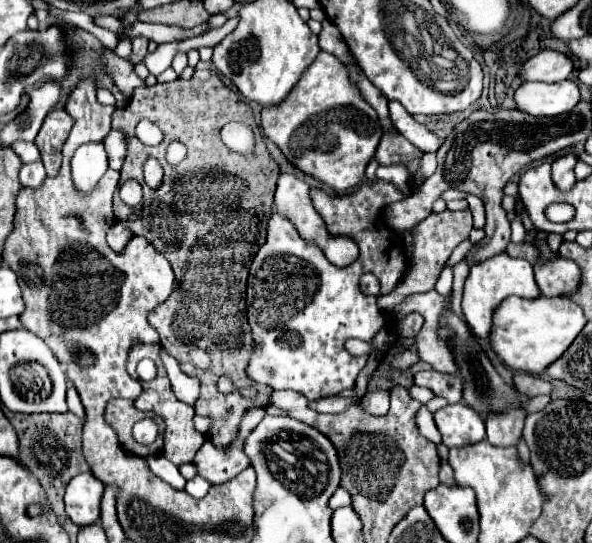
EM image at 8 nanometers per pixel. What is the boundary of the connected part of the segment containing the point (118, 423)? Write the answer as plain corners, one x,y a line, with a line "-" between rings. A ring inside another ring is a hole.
116,398
112,399
106,407
106,421
116,429
118,439
122,443
124,449
128,449
132,455
136,457
146,457
146,455
158,455
162,451
162,431
164,425
162,421
158,421
160,427
160,437
156,437
156,441
152,445
140,445
136,443
136,439
132,437
132,427
136,421
144,419
146,413
138,411
134,407
134,403
130,400

